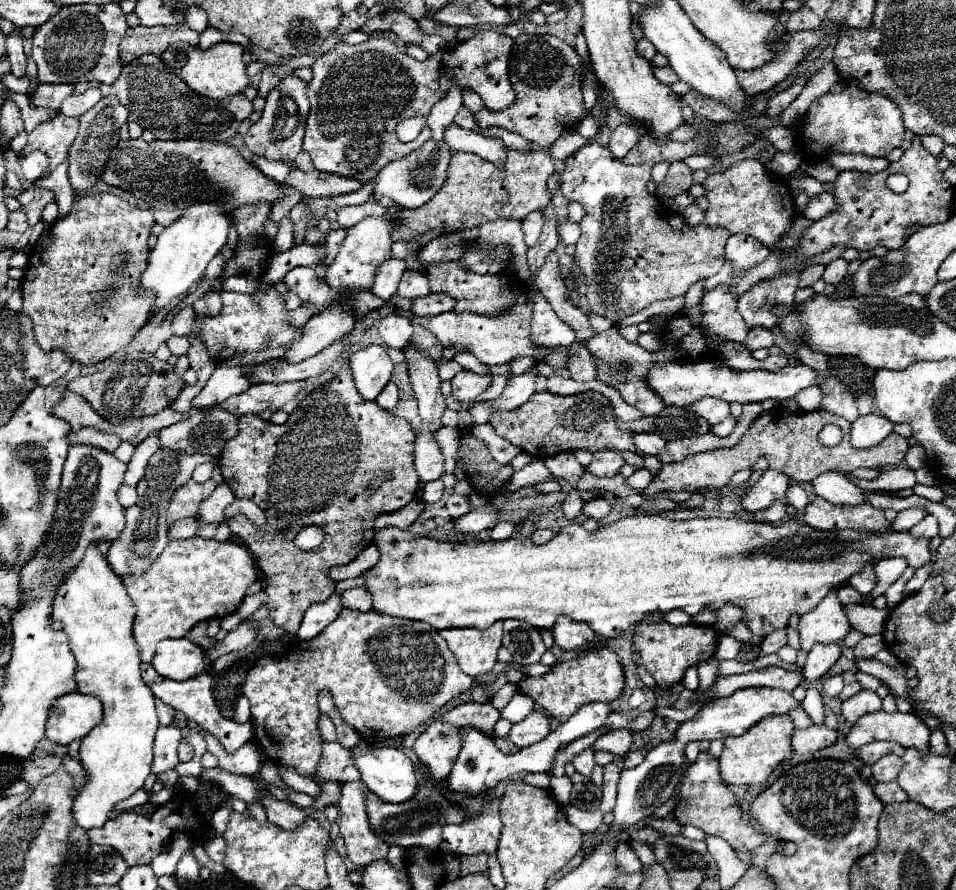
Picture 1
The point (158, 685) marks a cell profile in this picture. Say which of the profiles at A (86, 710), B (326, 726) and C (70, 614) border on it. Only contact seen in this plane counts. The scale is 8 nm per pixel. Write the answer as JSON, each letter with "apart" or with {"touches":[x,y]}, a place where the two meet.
{"A":"apart","B":"apart","C":{"touches":[145,681]}}

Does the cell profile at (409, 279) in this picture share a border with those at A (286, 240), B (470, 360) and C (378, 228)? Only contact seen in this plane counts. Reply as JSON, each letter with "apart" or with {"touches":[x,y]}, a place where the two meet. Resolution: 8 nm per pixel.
{"A":"apart","B":"apart","C":"apart"}

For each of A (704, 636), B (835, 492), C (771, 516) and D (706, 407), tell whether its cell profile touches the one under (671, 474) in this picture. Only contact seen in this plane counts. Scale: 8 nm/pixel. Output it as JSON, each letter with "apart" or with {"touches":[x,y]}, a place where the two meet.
{"A":"apart","B":{"touches":[825,472]},"C":"apart","D":"apart"}

